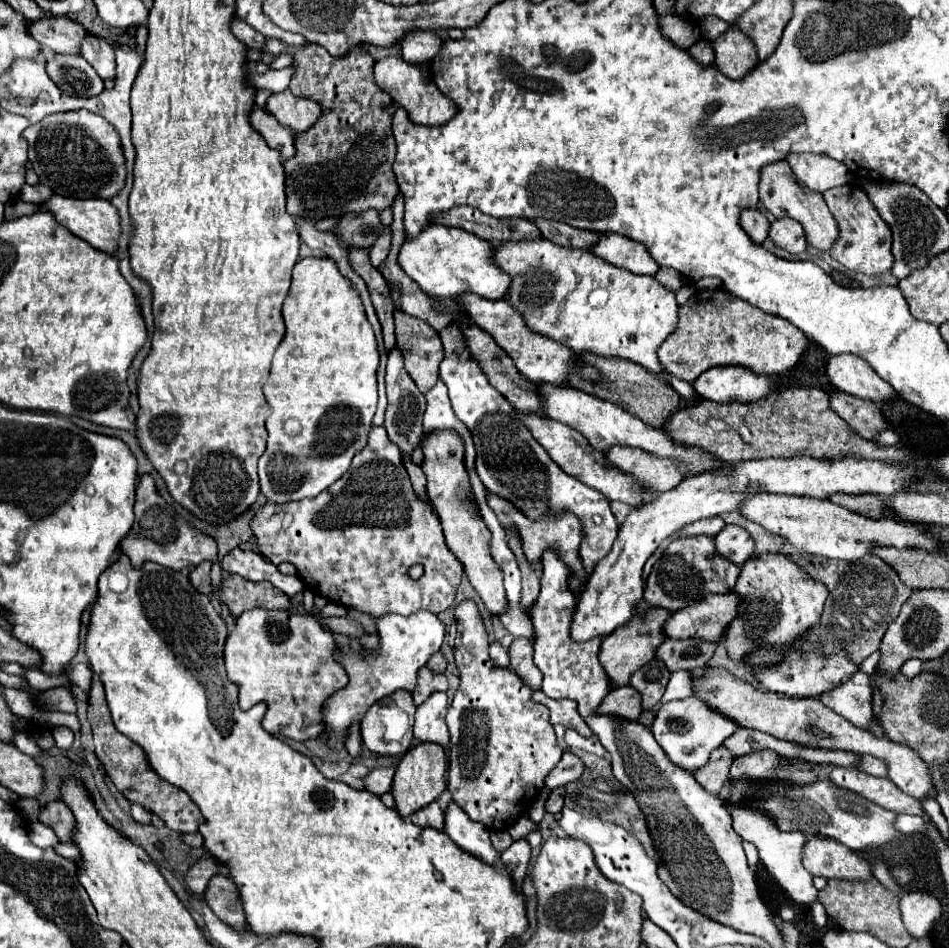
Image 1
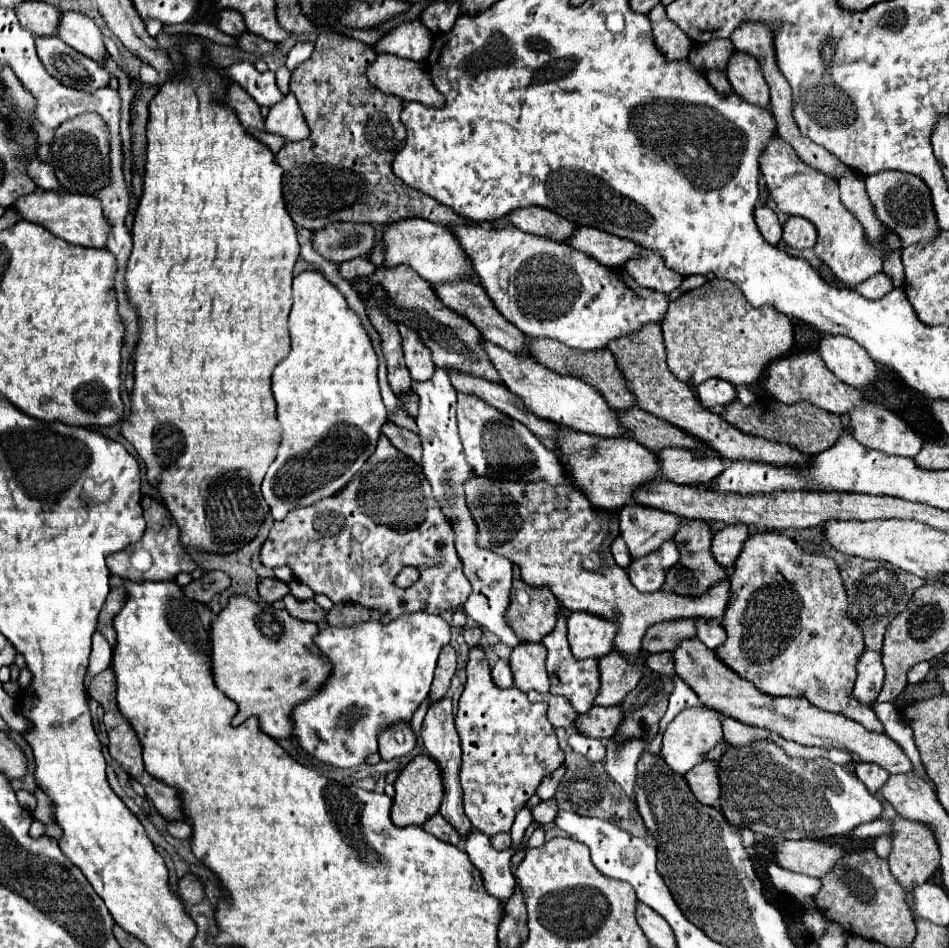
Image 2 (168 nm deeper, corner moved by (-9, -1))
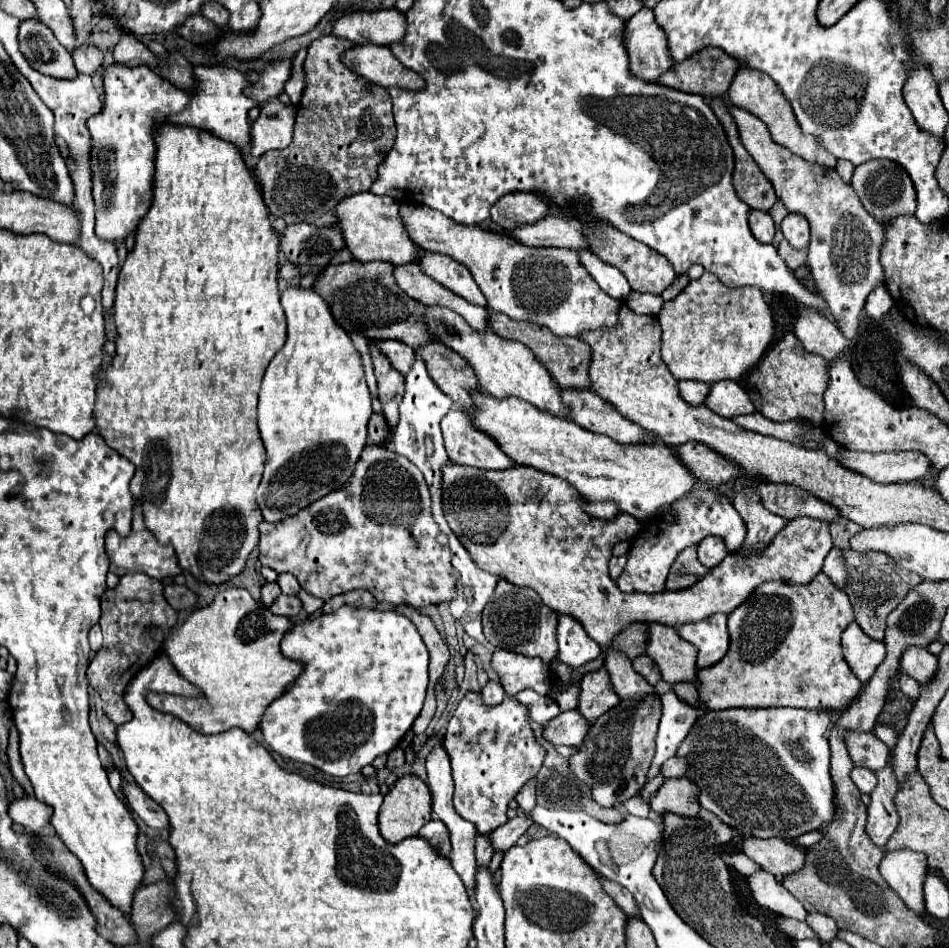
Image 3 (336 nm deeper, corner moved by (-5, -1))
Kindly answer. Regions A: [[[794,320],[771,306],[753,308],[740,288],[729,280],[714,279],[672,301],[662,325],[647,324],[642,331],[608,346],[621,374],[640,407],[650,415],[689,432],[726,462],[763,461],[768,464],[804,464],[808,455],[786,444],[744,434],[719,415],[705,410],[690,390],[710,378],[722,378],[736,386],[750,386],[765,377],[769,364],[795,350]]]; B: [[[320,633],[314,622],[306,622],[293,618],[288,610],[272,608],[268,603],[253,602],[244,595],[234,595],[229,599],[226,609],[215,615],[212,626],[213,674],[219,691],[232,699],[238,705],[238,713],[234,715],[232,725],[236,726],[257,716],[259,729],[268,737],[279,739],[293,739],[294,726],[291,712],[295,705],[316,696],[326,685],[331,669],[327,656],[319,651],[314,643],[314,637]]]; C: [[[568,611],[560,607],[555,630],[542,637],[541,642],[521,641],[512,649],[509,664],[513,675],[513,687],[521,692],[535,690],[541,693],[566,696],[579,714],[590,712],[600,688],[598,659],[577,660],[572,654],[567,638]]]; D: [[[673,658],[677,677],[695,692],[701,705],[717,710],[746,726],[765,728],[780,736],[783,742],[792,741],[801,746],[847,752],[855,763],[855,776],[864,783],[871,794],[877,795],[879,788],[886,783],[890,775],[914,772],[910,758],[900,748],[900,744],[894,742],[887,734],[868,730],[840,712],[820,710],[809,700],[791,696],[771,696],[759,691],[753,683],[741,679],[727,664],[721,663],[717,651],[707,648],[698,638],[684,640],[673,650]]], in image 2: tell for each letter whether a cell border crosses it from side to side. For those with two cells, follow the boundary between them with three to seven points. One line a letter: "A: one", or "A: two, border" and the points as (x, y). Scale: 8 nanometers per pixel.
A: two, border (661, 325), (667, 365), (689, 387)
B: one
C: two, border (541, 642), (546, 650), (544, 664), (548, 676), (549, 692)
D: two, border (855, 764), (859, 762), (877, 763), (891, 774)

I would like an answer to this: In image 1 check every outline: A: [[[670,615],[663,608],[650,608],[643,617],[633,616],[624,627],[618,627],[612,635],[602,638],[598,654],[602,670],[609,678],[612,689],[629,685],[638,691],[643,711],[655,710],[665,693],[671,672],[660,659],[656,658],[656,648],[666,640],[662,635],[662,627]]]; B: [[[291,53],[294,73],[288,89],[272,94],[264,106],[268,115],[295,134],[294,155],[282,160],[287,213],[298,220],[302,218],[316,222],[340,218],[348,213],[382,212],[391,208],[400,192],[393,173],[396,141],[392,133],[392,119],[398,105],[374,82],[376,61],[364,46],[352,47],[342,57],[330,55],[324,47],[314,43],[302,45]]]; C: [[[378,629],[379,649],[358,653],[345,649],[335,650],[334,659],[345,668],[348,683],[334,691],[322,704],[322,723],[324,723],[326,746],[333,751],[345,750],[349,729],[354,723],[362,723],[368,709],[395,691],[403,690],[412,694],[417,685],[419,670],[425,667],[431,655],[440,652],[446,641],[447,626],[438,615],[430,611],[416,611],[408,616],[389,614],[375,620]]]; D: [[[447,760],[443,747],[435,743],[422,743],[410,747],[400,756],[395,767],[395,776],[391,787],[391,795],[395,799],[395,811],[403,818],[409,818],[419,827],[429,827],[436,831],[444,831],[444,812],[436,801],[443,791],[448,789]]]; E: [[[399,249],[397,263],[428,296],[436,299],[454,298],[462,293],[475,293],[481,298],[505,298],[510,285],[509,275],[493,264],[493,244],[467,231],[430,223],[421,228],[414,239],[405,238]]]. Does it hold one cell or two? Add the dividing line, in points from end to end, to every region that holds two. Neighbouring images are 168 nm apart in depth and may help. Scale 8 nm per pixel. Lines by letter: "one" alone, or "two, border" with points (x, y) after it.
A: two, border (655, 658), (636, 670), (629, 677), (629, 684)
B: two, border (287, 89), (298, 97), (311, 98), (320, 108), (320, 114), (314, 123), (295, 134)
C: one
D: two, border (435, 800), (413, 812), (408, 817)
E: one

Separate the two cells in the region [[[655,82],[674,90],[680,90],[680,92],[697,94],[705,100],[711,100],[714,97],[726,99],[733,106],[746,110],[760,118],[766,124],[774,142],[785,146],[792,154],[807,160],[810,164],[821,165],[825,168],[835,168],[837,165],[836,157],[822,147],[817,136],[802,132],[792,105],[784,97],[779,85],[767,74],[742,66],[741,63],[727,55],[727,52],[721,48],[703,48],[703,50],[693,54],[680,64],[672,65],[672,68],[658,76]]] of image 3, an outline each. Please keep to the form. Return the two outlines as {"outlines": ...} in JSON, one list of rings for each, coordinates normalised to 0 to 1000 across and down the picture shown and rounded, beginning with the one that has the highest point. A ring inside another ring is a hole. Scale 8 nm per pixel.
{"outlines":[[[[751,50],[741,51],[741,53],[730,57],[730,59],[717,65],[717,68],[708,69],[708,72],[705,72],[697,80],[693,80],[690,86],[710,95],[717,95],[717,97],[734,99],[743,105],[749,105],[752,102],[765,104],[772,82],[781,71],[782,68],[778,66],[774,61],[766,58],[766,55],[762,54],[762,52]]],[[[782,70],[772,82],[771,90],[769,90],[769,94],[766,97],[765,105],[772,112],[786,116],[790,120],[795,120],[795,122],[801,124],[807,131],[816,150],[827,154],[835,162],[839,162],[842,167],[850,169],[854,173],[865,174],[869,177],[881,176],[881,166],[875,162],[875,160],[871,160],[870,156],[866,155],[861,143],[845,139],[832,107],[826,102],[826,98],[822,95],[821,90],[808,78]]]]}

